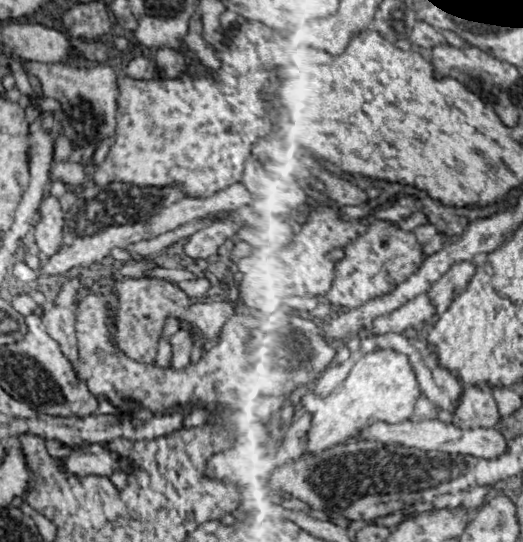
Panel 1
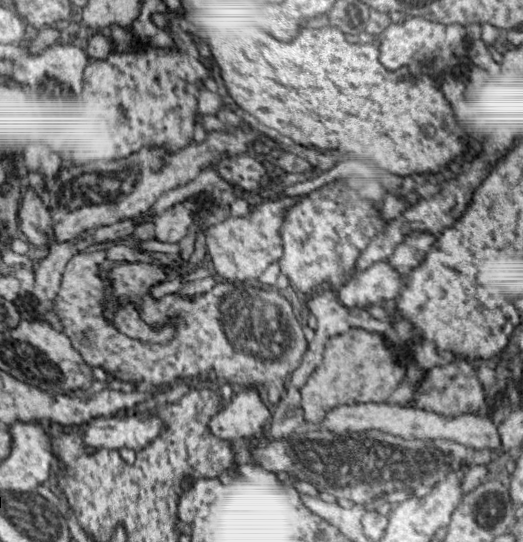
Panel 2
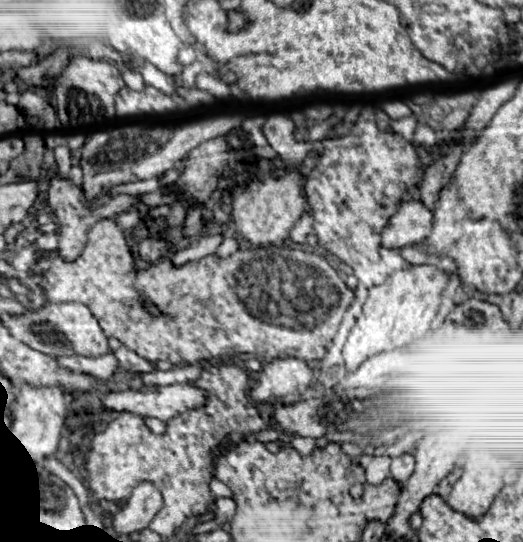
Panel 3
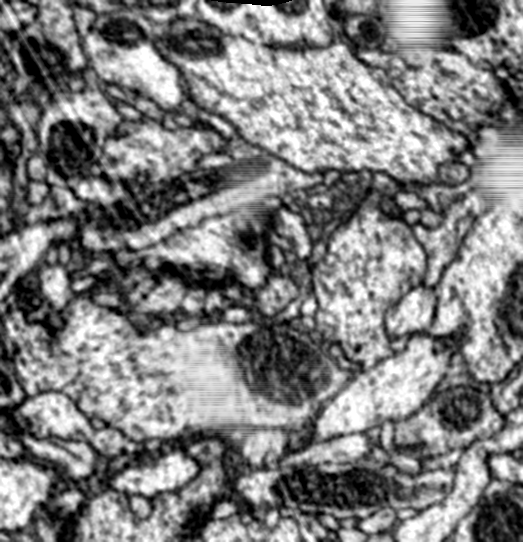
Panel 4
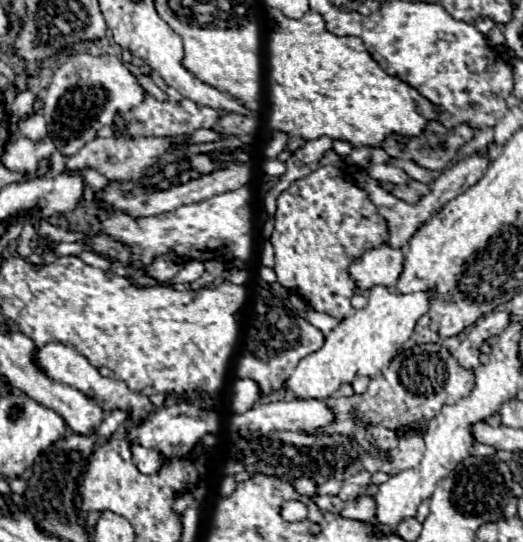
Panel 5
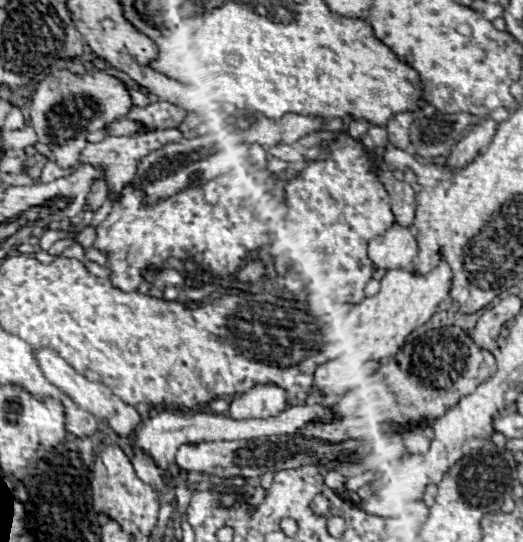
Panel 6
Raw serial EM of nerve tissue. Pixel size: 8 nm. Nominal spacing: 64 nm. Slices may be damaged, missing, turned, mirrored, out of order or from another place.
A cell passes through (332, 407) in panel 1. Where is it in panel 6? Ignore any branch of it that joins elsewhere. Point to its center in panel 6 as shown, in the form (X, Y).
(377, 327)

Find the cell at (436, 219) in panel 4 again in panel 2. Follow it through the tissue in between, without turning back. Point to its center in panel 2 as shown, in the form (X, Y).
(394, 206)

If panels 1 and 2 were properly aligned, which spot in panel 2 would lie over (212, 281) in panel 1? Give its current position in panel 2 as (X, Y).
(188, 260)

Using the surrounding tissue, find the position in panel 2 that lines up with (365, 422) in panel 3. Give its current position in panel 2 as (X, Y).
(329, 468)

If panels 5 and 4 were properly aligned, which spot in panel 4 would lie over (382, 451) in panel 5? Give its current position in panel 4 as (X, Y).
(406, 484)

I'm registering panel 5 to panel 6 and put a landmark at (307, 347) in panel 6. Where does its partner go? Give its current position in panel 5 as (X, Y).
(288, 338)

